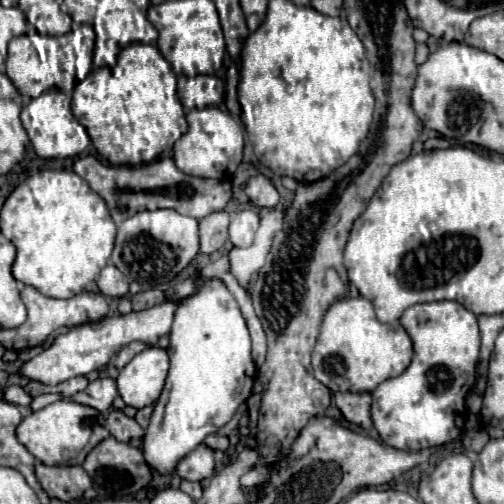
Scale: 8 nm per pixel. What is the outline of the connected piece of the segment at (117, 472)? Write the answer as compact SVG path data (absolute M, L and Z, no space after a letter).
M106 438L102 440L84 460L82 468L88 472L88 476L92 478L92 488L96 490L100 500L108 500L108 498L134 498L138 490L142 490L144 486L148 486L152 470L146 464L142 452L138 448L132 448L130 444L118 442L116 438Z

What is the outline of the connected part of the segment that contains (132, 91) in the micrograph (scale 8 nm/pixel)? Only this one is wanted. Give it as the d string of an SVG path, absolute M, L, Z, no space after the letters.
M148 44L126 46L120 52L118 64L114 68L94 68L82 82L78 82L72 96L72 114L86 128L98 154L116 166L152 162L160 154L171 150L174 143L188 130L184 108L176 96L176 74L160 56L158 48Z

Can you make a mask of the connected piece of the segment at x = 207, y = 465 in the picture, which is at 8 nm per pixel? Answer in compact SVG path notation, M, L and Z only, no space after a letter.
M200 444L196 450L192 450L188 456L184 456L178 462L176 472L180 478L192 480L192 482L202 482L206 478L212 478L214 476L214 450L208 448L206 444Z

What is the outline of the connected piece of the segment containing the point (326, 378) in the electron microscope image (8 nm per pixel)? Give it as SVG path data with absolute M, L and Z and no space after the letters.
M344 298L328 308L312 352L314 376L332 392L372 392L380 382L400 376L412 362L412 340L402 324L384 324L376 318L370 300Z

